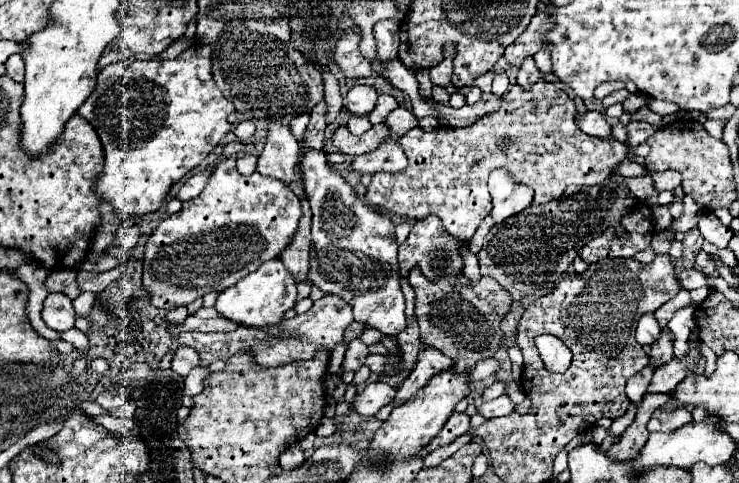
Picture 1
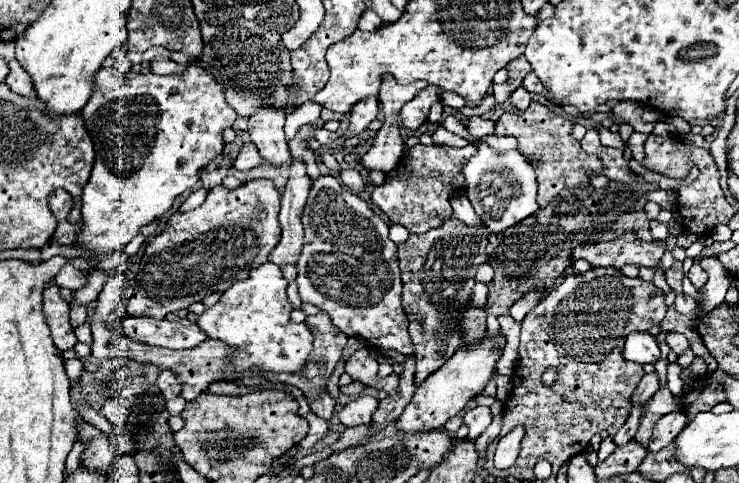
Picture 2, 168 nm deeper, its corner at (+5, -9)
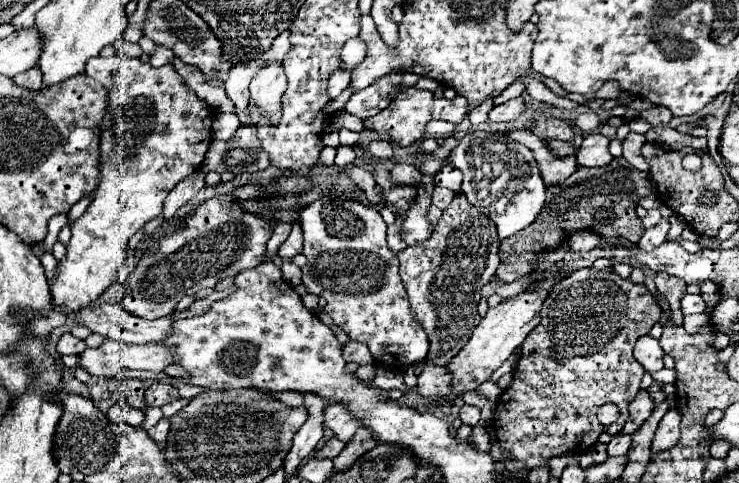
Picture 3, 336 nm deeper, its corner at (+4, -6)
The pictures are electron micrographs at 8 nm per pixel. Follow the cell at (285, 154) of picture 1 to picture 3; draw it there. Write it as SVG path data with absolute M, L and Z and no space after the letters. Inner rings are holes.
M282 64L264 66L250 82L252 104L264 116L270 116L276 122L280 120L280 100L284 88L286 88L286 74L282 70Z

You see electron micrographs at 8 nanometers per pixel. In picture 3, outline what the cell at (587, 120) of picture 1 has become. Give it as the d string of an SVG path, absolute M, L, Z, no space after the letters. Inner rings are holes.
M592 132L584 136L584 142L576 154L580 166L604 166L612 162L612 154L608 152L610 138L602 136L600 132Z

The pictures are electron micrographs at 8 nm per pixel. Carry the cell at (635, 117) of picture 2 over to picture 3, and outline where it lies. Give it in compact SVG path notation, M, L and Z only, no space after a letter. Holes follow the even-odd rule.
M652 128L650 132L644 134L644 138L646 138L646 142L654 142L654 144L660 144L660 146L672 148L672 150L682 150L684 146L704 150L704 146L706 146L706 138L692 138L688 134L680 134L678 130L672 130L672 128Z

